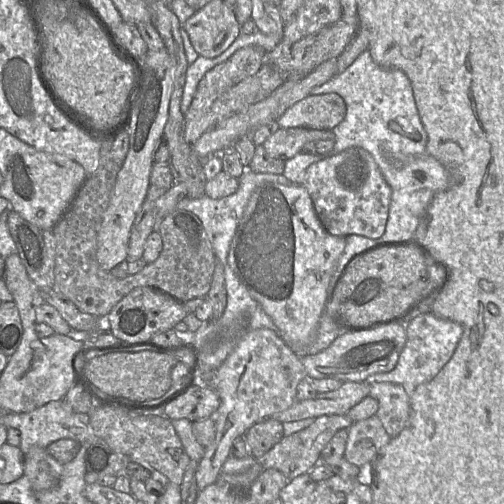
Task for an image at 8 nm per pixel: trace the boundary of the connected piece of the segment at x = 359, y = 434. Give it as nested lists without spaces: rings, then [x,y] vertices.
[[[376,415],[354,422],[348,429],[344,458],[359,468],[367,469],[391,439]]]

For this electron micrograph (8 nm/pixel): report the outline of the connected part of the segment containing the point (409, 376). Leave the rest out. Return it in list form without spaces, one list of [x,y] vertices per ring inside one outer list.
[[[432,313],[421,314],[413,318],[406,325],[407,339],[403,347],[395,368],[390,372],[373,374],[367,381],[369,383],[389,382],[402,385],[406,390],[412,392],[417,385],[432,380],[445,364],[451,359],[463,333],[463,328],[459,323],[451,320],[439,318]]]

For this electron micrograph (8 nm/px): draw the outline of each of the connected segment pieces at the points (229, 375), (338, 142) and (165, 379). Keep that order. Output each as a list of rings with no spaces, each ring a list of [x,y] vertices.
[[[260,328],[248,332],[237,344],[232,353],[213,374],[213,387],[219,397],[220,406],[215,412],[216,436],[206,447],[204,456],[199,461],[196,482],[199,491],[217,481],[225,461],[232,456],[234,442],[243,437],[254,424],[270,418],[275,413],[290,408],[298,401],[297,386],[307,376],[301,358],[284,342],[280,335],[271,329]]]
[[[366,49],[344,72],[336,74],[323,85],[312,89],[310,95],[327,93],[337,93],[343,98],[346,104],[346,116],[344,120],[331,130],[335,135],[335,145],[330,153],[335,155],[351,147],[365,149],[373,156],[386,183],[391,189],[388,220],[383,235],[378,239],[370,239],[354,234],[345,237],[345,249],[336,263],[328,286],[327,303],[329,303],[332,300],[338,280],[348,263],[355,256],[377,246],[398,244],[414,239],[415,231],[431,200],[438,192],[448,189],[453,180],[449,171],[438,160],[426,152],[427,133],[418,113],[411,82],[403,71],[381,67],[373,60],[369,49]]]
[[[154,351],[114,352],[98,355],[84,366],[84,375],[103,393],[138,401],[162,397],[171,387],[171,371],[178,363],[171,353]]]

